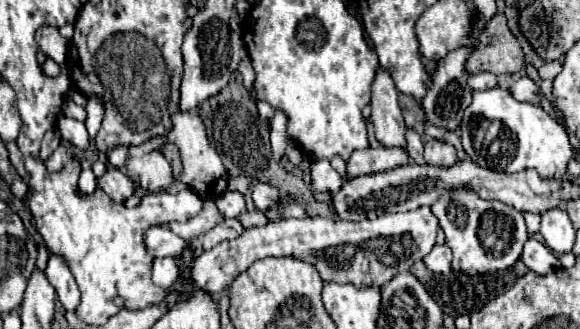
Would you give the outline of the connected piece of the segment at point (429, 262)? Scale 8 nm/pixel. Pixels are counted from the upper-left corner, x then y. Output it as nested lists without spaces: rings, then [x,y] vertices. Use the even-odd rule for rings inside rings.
[[[434,245],[430,255],[424,257],[424,263],[430,271],[448,275],[452,271],[452,249],[448,245]]]

